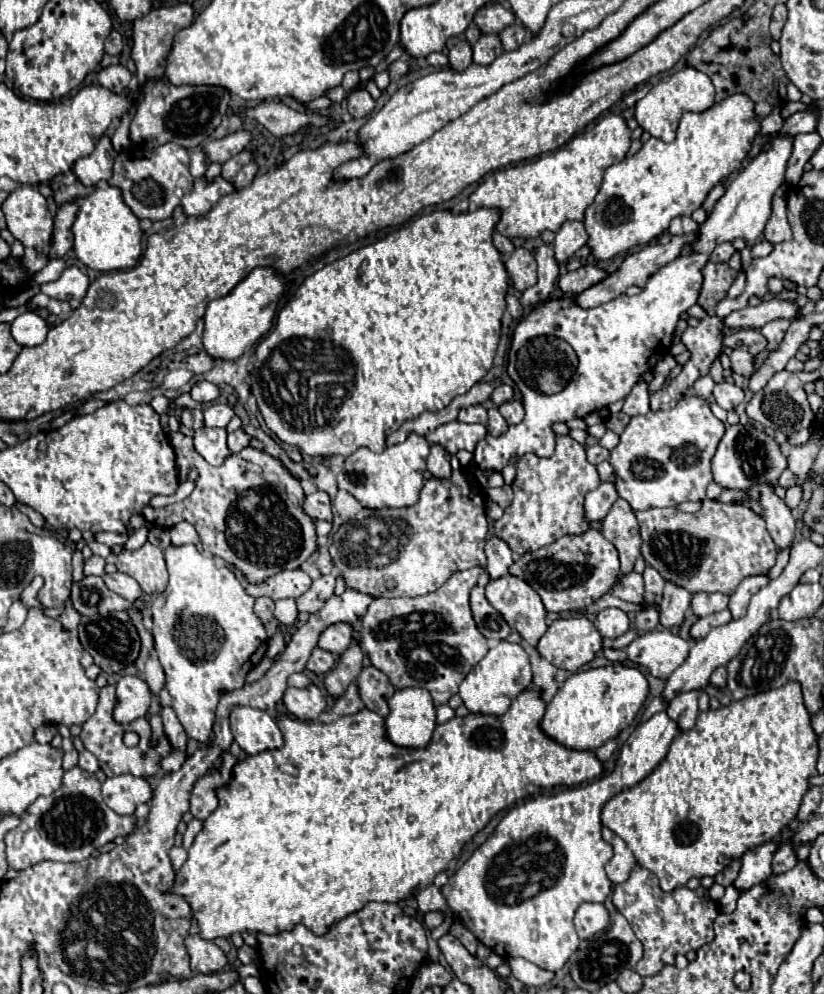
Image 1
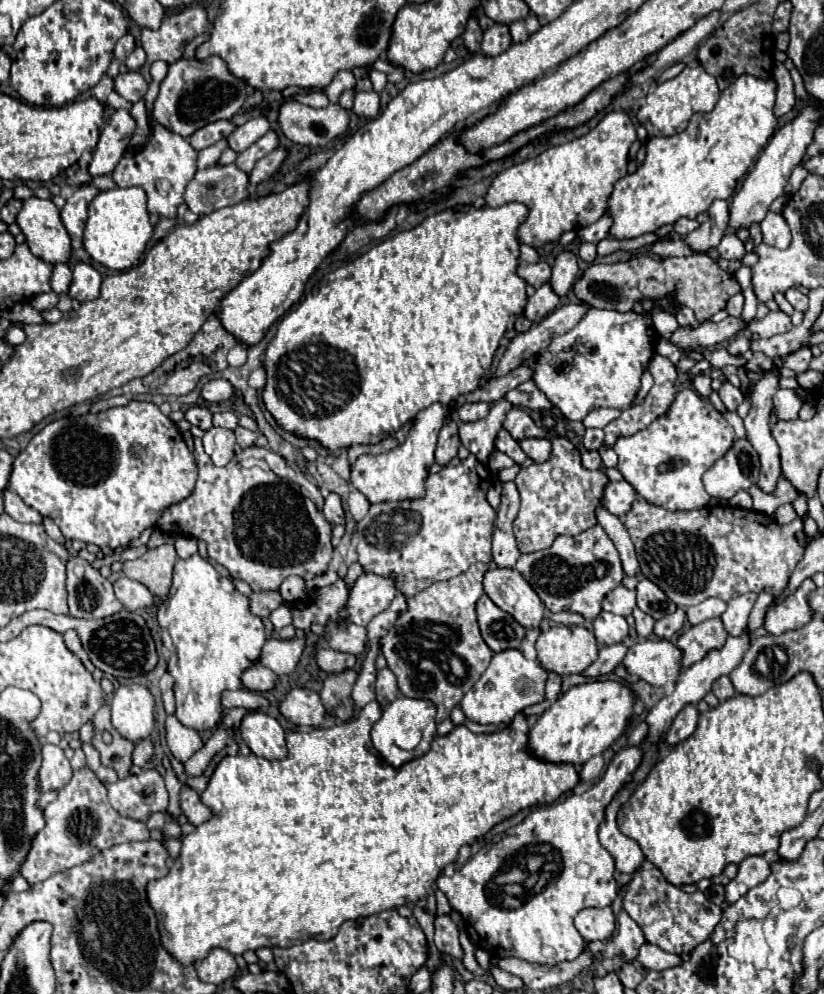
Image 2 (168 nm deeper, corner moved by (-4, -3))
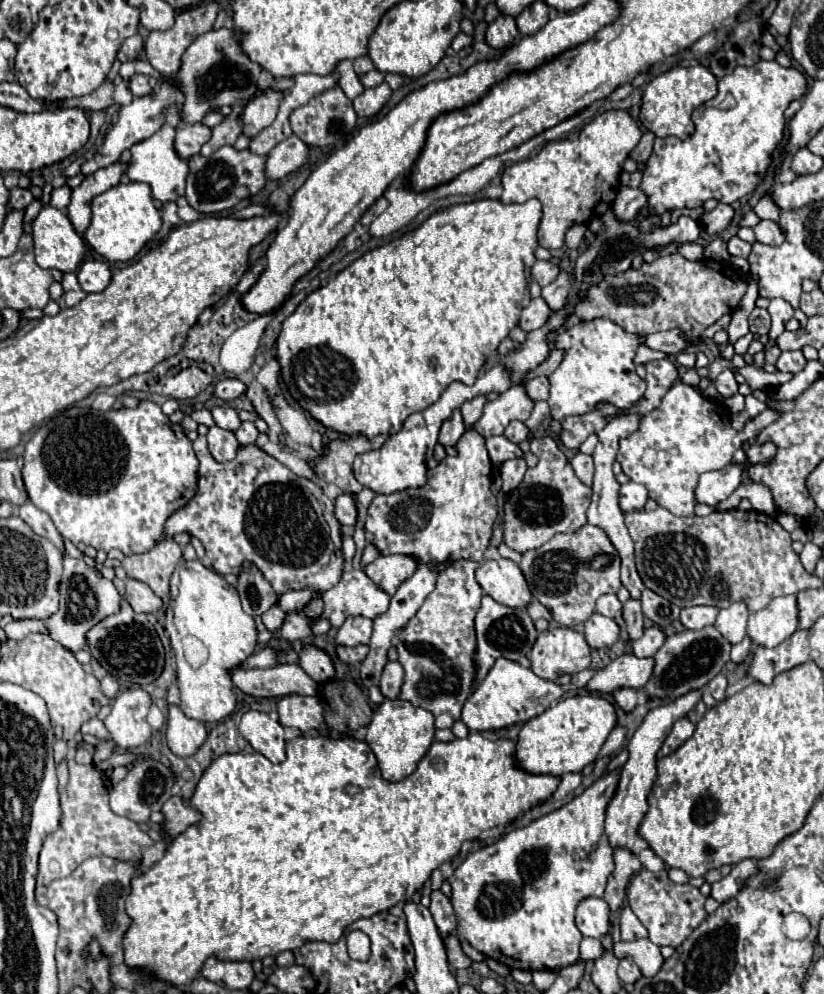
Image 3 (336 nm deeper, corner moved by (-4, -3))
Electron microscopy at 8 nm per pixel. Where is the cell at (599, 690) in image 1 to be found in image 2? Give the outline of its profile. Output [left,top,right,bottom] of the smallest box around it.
[528,681,634,765]

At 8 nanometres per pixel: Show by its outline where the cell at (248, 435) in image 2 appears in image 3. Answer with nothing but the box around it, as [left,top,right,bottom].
[236,421,258,445]

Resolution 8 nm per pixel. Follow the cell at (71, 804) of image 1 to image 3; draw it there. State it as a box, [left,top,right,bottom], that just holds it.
[38,761,154,885]

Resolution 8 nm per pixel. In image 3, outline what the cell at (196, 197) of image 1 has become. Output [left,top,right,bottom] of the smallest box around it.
[186,147,266,213]

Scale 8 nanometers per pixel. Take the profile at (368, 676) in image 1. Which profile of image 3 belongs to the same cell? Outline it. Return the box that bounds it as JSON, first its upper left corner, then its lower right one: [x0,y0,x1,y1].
[380,661,404,699]

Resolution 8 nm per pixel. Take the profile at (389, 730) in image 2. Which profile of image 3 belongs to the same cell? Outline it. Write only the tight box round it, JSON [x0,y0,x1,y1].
[366,699,434,781]

